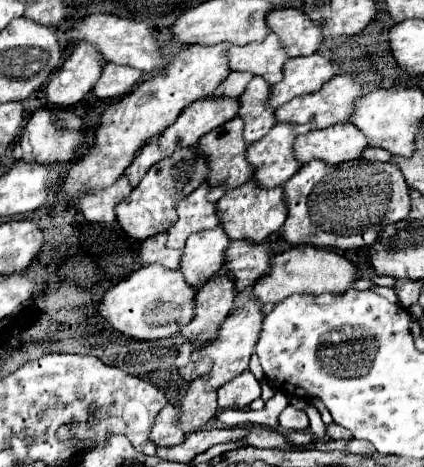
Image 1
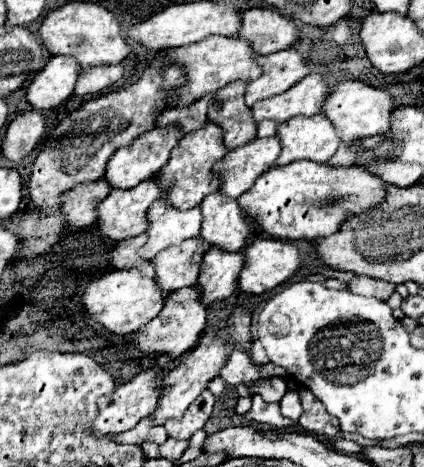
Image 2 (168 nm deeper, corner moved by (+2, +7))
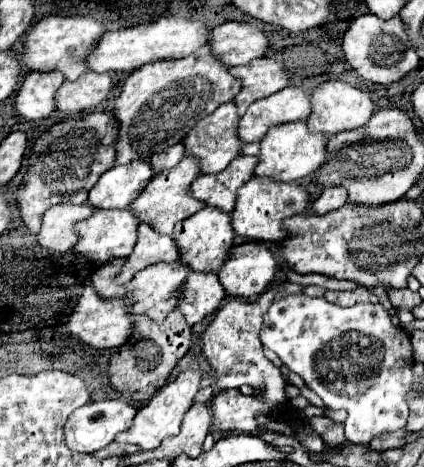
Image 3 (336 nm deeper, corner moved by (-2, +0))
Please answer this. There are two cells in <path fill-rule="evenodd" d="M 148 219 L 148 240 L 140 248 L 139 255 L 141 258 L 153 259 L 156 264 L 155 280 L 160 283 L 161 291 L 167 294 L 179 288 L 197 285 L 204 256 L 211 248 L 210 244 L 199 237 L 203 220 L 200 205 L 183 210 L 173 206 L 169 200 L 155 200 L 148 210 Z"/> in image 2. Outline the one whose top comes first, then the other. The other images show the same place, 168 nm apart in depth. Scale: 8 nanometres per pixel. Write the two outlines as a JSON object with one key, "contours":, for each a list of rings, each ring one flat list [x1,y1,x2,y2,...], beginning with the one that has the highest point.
{"contours":[[[165,199,155,200,148,210,148,240,139,255,153,259,153,256,188,238,200,235,203,220,200,205,183,210]],[[199,236,188,238,153,256,155,280,165,294,179,288,194,287,200,277,206,251,211,245]]]}

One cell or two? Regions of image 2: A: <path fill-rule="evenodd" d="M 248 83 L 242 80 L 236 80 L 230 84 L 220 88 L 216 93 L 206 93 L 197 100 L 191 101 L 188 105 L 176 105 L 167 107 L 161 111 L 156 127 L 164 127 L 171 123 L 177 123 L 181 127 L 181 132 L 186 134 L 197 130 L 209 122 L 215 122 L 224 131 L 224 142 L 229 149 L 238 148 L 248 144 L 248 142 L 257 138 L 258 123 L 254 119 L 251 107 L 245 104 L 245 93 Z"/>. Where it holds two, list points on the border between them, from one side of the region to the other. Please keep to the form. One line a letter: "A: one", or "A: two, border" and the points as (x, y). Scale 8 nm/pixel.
A: two, border (215, 93), (207, 107), (206, 115), (209, 120)

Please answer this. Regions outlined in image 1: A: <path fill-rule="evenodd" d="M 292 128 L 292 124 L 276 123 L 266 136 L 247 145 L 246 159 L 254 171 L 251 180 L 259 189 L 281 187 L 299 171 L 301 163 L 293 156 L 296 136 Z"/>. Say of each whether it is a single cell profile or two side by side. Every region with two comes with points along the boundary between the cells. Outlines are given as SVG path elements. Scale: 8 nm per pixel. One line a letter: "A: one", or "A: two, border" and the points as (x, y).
A: one

